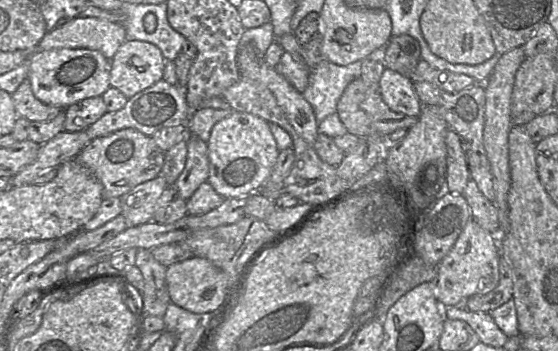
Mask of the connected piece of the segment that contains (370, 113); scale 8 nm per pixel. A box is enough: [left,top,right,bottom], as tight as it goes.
[337,77,418,137]

